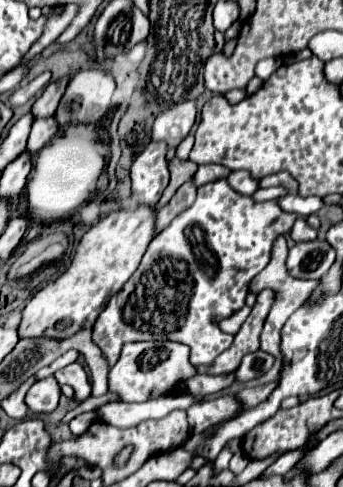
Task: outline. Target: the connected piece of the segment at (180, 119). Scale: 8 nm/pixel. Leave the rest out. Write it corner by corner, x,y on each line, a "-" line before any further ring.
185,101
175,105
173,109
161,113
153,125
153,141
165,141
167,147
175,149
191,131
195,123
195,101

